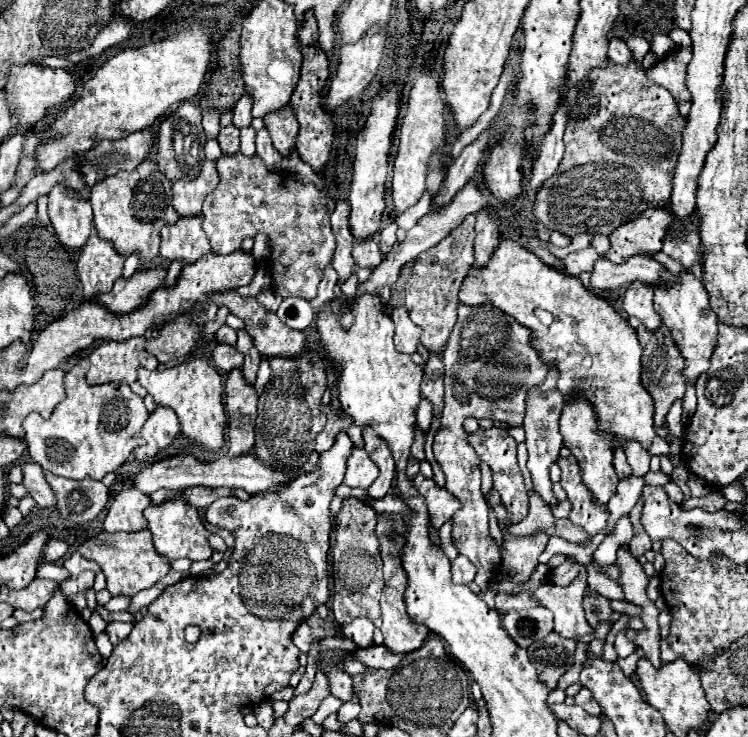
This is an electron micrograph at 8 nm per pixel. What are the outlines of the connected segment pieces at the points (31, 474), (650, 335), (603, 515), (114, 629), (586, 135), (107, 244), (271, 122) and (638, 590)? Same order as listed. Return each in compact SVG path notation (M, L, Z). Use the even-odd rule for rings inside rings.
M22 462L20 466L22 466L22 472L24 472L22 484L26 486L28 494L36 500L36 504L38 506L44 506L44 508L54 508L52 488L44 480L44 474L42 474L40 464L36 464L36 462Z
M640 324L636 328L636 332L638 332L638 340L644 348L644 354L642 354L642 384L654 400L654 422L656 422L656 426L662 426L672 402L676 398L682 398L684 390L686 390L686 380L682 376L684 356L680 352L680 348L676 346L676 342L672 340L672 332L666 326L660 326L656 332L652 332L652 330L648 330Z
M574 456L568 458L558 458L558 466L562 468L562 488L568 494L568 500L572 504L570 510L570 520L576 526L582 526L588 536L596 536L600 532L606 532L606 524L608 524L608 506L606 504L598 504L592 498L592 492L588 490L588 486L582 480L582 472L580 472L580 464L574 460Z
M108 622L106 634L108 634L108 638L110 638L112 644L118 644L120 640L124 640L130 634L132 626L134 626L132 622Z
M632 58L628 64L616 64L614 60L606 60L608 66L602 66L602 68L592 68L588 78L586 78L586 84L580 88L578 92L578 100L584 102L588 98L598 98L598 106L594 106L586 116L572 116L568 118L568 126L566 126L566 134L564 134L564 144L566 144L566 154L558 166L558 170L554 172L552 178L548 178L540 188L538 188L538 194L534 198L534 218L540 226L544 226L546 230L556 230L560 234L566 234L566 236L576 236L576 234L610 234L614 232L618 226L626 224L628 220L634 220L636 216L640 216L640 212L644 212L646 208L654 206L664 206L668 204L668 196L672 194L672 178L674 178L674 168L676 168L676 156L680 152L680 142L682 142L682 130L686 126L686 118L680 116L678 112L678 104L674 100L674 96L662 88L662 86L656 86L654 82L650 82L646 78L646 70L636 62L636 58Z
M90 232L88 242L80 250L76 262L84 296L92 298L96 294L112 290L114 280L122 274L124 258L116 252L110 240L102 240L98 232Z
M284 106L284 108L276 110L276 112L266 114L262 120L264 120L266 130L272 136L274 148L282 156L288 156L288 150L294 148L296 134L298 134L298 124L296 124L296 118L294 118L292 108L290 106Z
M620 550L618 552L618 562L616 562L620 568L622 568L622 576L618 580L618 584L624 588L624 594L626 594L626 600L632 602L632 604L638 604L642 608L646 608L648 604L652 604L646 596L646 586L648 586L648 576L644 574L640 562L630 556L628 550Z

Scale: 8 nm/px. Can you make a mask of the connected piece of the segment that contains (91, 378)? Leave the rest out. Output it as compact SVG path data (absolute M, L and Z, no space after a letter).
M133 337L125 342L102 342L90 354L90 370L86 374L88 384L106 384L106 382L122 382L132 384L136 376L136 368L144 366L154 370L158 366L156 356L146 352L146 339Z

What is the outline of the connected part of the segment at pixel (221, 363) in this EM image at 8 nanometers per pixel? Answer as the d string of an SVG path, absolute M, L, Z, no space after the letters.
M216 344L212 350L212 360L216 368L230 372L232 368L240 368L244 362L244 356L230 344Z

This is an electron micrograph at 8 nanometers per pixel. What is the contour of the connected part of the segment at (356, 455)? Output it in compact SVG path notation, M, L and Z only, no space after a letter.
M354 446L352 454L348 458L346 464L346 476L344 476L344 484L352 486L352 488L370 488L370 484L378 478L378 468L376 464L372 464L368 452L364 448Z

